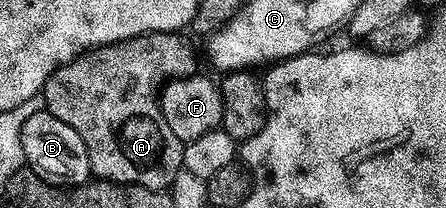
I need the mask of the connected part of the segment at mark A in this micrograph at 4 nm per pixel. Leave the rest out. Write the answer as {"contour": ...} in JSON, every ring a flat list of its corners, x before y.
{"contour":[[181,32,177,33,145,33,139,37,129,37,123,41,117,41,111,45,99,45,97,49,91,49,70,61,66,65,62,65,52,74,44,83,42,92,42,104,45,112,56,115,56,119,60,119,60,123,68,123,68,127,72,127,80,135,80,139,84,139,84,147,88,147,88,159,90,160,90,172,95,178,103,181,117,181,120,185,139,185,145,189,157,189,159,191,169,190,170,185,176,179,176,175,182,168,182,150,184,142,176,139,176,135,172,135,172,127,168,127,168,119,164,119,162,107,159,101,160,90,168,81,178,81,181,77,192,77,199,72,198,57,194,54,194,49,188,42,182,38]]}

